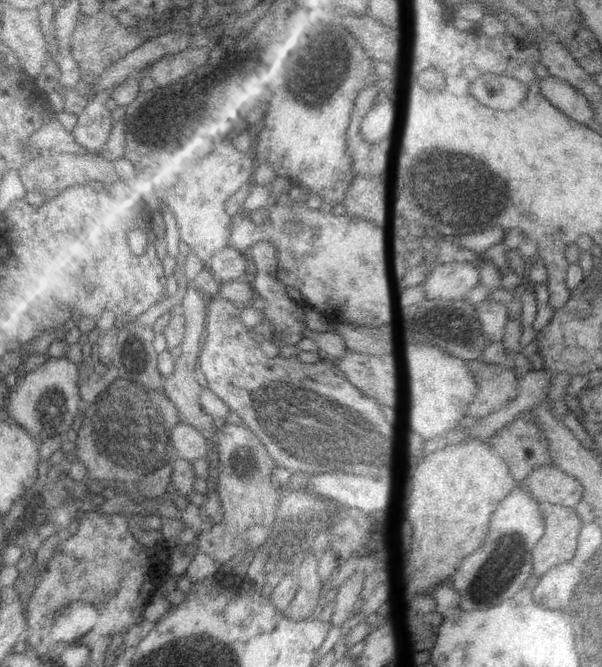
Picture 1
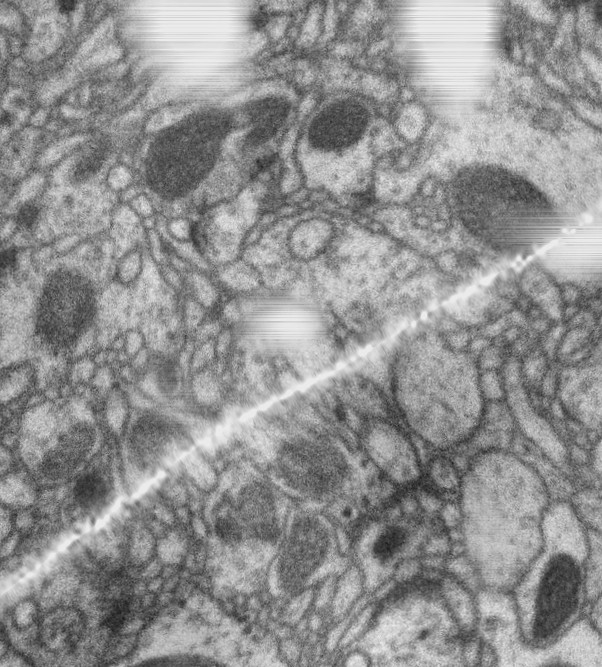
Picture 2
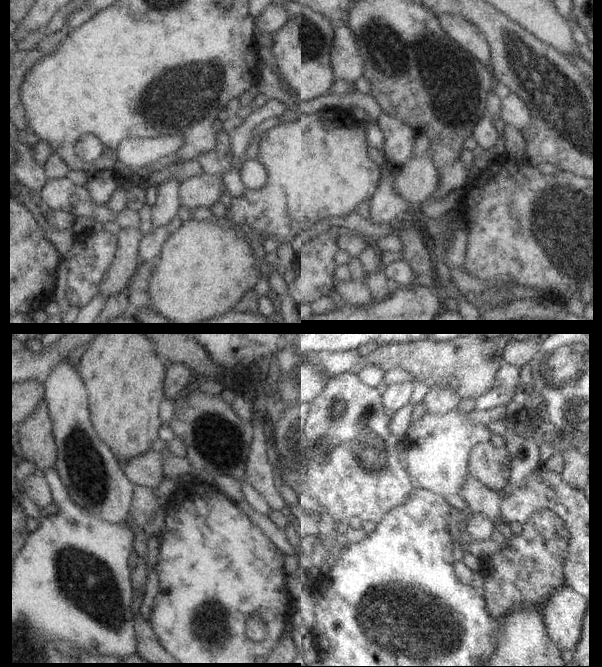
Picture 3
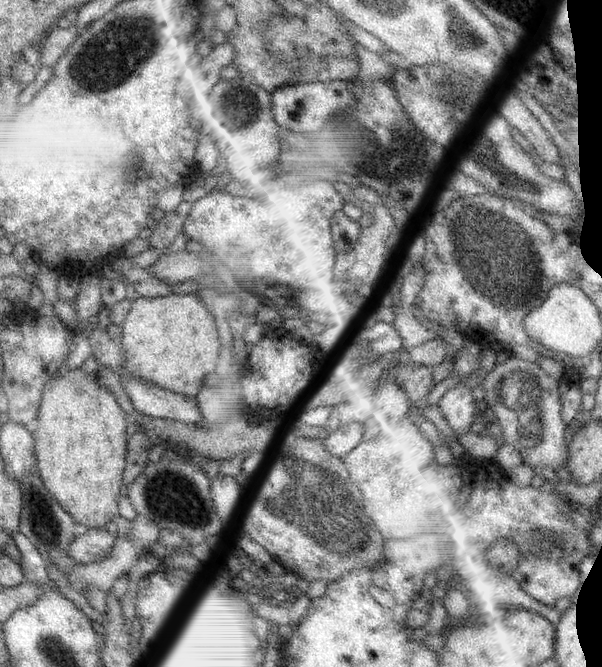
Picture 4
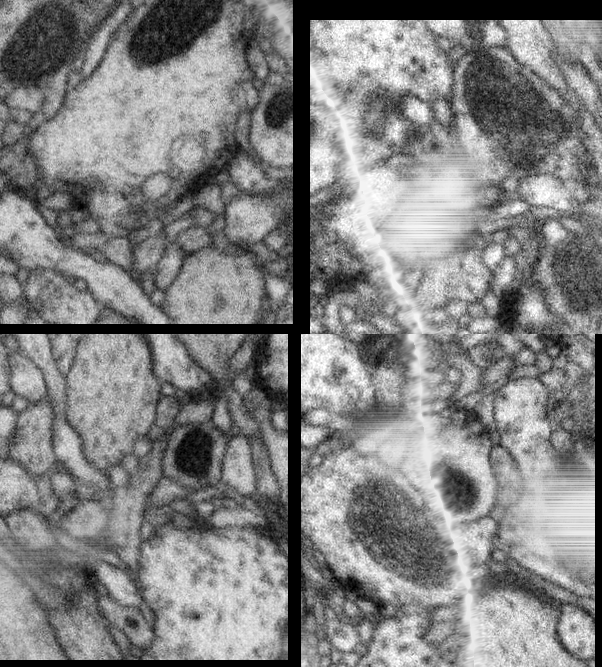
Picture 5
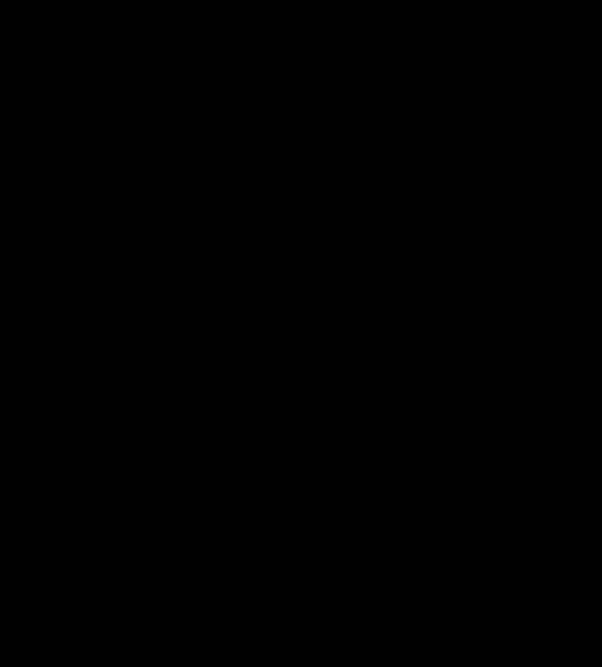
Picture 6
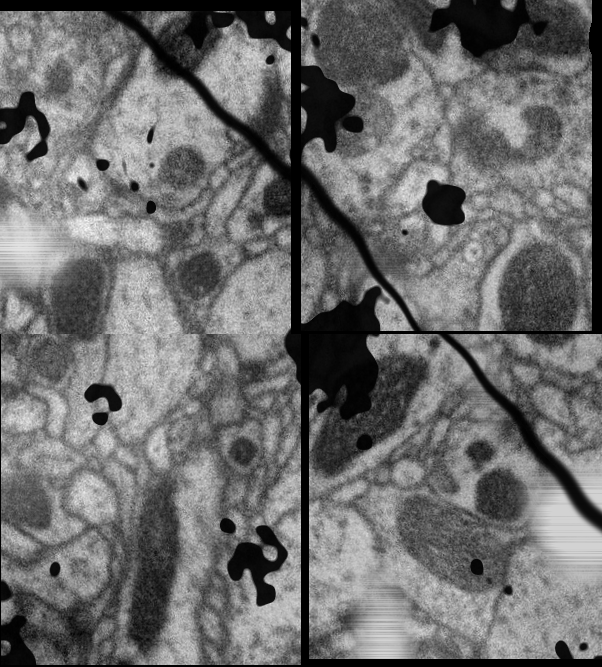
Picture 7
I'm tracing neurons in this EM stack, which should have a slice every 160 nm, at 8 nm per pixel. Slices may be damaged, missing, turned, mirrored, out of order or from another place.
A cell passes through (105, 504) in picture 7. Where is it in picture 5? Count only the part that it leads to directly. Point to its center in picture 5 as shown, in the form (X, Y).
(6, 487)

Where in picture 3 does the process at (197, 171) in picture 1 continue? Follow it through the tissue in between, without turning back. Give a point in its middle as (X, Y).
(397, 137)

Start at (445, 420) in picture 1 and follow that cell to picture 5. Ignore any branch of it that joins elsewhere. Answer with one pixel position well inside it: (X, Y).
(214, 303)

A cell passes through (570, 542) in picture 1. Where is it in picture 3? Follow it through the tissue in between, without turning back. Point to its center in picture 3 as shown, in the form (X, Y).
(36, 443)

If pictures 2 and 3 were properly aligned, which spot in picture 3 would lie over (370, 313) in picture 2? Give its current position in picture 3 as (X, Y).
(271, 225)

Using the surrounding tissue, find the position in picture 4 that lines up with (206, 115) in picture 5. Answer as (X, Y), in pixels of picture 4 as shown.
(166, 140)

